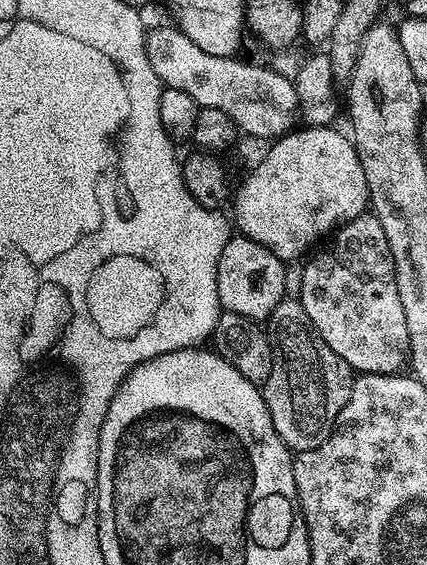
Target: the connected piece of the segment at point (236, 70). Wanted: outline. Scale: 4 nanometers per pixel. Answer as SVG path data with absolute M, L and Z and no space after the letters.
M177 26L154 27L145 32L146 57L150 63L152 73L161 81L163 87L172 89L184 89L192 101L196 101L199 108L211 107L220 109L232 117L232 121L238 126L239 132L243 136L255 135L258 139L273 140L281 137L291 130L290 110L299 106L300 100L294 92L294 84L289 78L286 79L278 71L269 71L266 67L256 67L250 63L240 63L236 57L216 57L212 53L204 53L200 45L192 45L183 31L178 30Z

